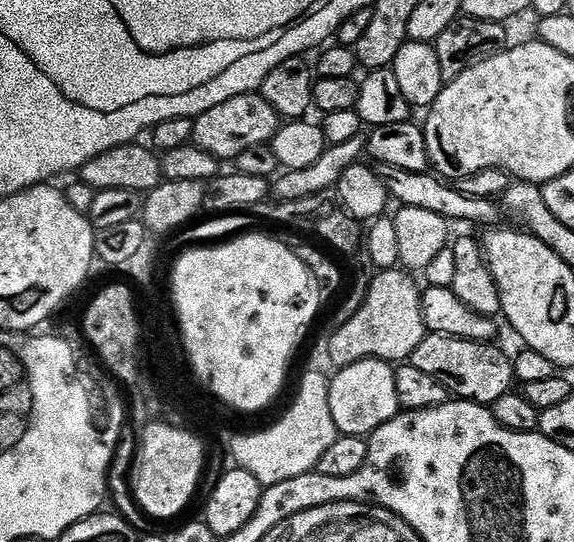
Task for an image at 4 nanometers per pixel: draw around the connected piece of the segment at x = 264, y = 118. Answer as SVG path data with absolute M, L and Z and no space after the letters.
M258 91L236 95L228 99L228 103L220 103L220 107L212 107L212 111L204 111L193 120L193 144L226 163L233 162L240 155L240 151L248 151L248 147L271 144L280 124L280 118L272 103L265 101Z

